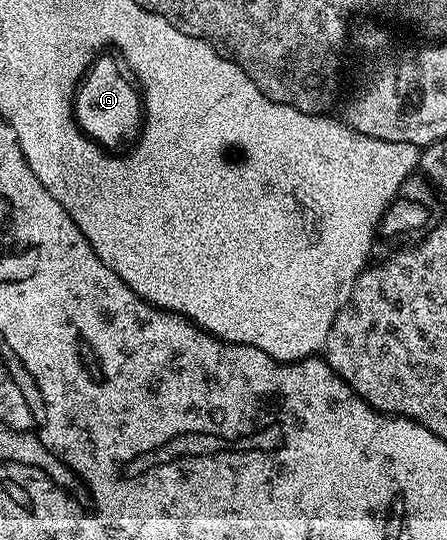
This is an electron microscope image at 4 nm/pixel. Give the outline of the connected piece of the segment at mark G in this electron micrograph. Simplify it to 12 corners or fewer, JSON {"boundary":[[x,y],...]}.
{"boundary":[[112,54],[80,82],[73,119],[100,148],[142,126],[140,94]]}

